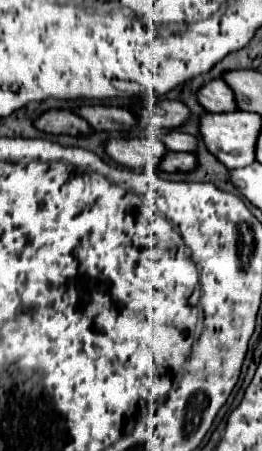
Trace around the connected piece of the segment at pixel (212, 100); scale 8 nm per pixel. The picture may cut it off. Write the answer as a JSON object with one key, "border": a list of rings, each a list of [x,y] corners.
{"border":[[[213,80],[213,82],[205,84],[197,92],[197,98],[199,98],[201,106],[207,112],[213,112],[213,114],[235,112],[237,110],[237,102],[235,102],[233,90],[229,88],[229,84],[225,80]]]}

